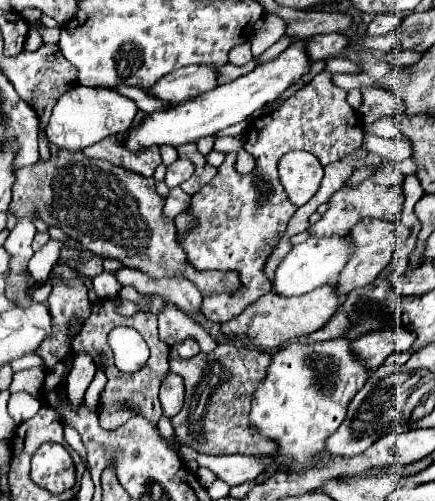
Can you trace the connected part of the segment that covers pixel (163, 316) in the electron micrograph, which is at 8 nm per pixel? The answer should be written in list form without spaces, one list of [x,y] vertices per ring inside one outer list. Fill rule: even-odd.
[[[165,302],[163,308],[159,310],[157,318],[159,318],[159,338],[163,342],[167,342],[169,346],[183,338],[195,338],[203,352],[211,352],[217,346],[213,336],[207,334],[189,316],[185,316],[173,302]]]

